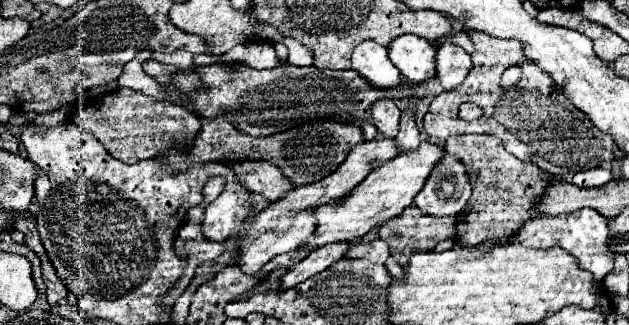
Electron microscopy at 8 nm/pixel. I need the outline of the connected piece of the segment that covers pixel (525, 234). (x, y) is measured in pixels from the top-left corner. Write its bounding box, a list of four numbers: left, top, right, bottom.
[509,208,613,279]

